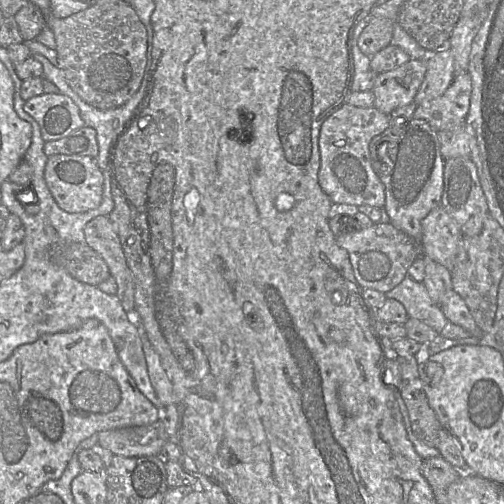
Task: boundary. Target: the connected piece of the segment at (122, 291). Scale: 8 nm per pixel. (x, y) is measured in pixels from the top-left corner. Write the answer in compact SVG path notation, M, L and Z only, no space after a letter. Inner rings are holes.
M97 216L90 220L84 228L85 242L104 260L110 274L117 284L117 297L124 310L135 312L135 282L132 271L127 264L126 257L116 229L108 216Z

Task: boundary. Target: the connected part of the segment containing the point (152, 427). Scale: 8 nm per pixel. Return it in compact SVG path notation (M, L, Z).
M163 421L145 426L105 430L98 433L98 443L114 455L125 457L157 456L170 440Z

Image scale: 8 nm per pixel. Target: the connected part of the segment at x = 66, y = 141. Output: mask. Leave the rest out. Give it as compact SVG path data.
M83 126L68 136L58 140L46 141L44 153L47 157L54 154L86 155L95 158L98 155L96 131L92 127Z

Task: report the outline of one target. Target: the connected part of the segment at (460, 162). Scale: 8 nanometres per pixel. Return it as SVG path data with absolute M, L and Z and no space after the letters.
M469 157L444 160L443 182L441 207L456 222L463 236L475 237L479 235L489 213L474 163Z

